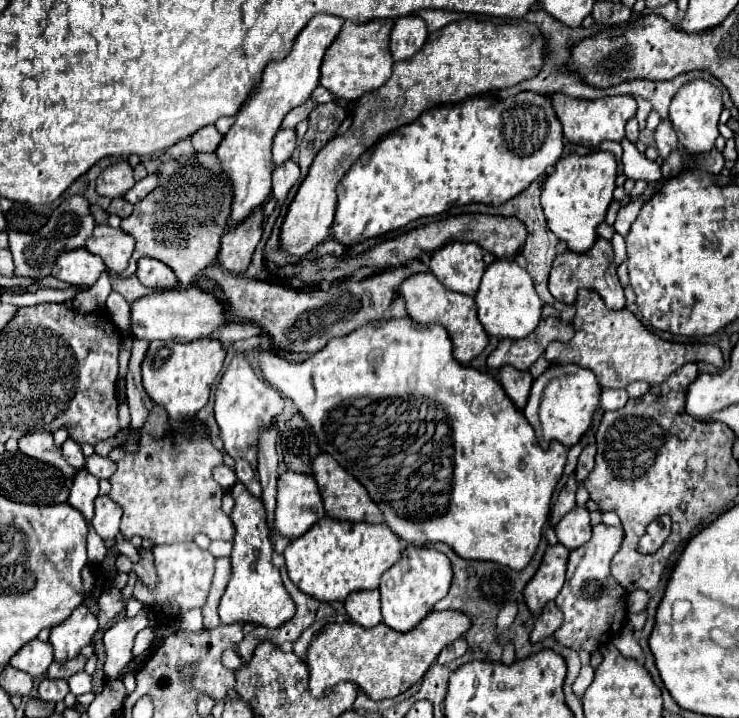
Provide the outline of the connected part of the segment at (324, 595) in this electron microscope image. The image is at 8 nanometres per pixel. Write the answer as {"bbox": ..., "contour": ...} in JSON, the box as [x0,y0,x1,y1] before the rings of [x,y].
{"bbox":[285,517,401,601],"contour":[[[331,517],[319,519],[307,533],[285,549],[289,579],[307,595],[321,601],[343,601],[349,593],[377,589],[381,575],[401,559],[401,539],[385,523],[353,523]]]}

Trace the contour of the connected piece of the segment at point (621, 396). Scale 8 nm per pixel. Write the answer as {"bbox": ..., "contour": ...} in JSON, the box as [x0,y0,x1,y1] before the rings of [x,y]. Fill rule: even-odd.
{"bbox":[601,389,629,411],"contour":[[[603,389],[601,391],[601,407],[605,411],[617,411],[625,407],[629,395],[625,389]]]}

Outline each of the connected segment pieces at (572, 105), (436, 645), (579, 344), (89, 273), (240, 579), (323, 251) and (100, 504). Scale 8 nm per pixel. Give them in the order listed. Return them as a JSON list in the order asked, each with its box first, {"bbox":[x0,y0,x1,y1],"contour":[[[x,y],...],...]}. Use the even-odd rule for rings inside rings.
[{"bbox":[553,93,637,147],"contour":[[[555,93],[553,97],[555,113],[563,125],[563,135],[567,141],[583,147],[597,147],[603,141],[623,141],[625,139],[625,123],[637,115],[637,103],[631,95],[603,97],[595,101],[571,99],[563,93]]]},{"bbox":[307,611,471,699],"contour":[[[431,611],[417,627],[407,633],[389,629],[385,623],[375,627],[361,627],[357,623],[329,623],[311,641],[307,651],[307,665],[311,671],[309,691],[313,697],[323,695],[341,681],[357,683],[371,699],[391,699],[415,685],[439,651],[465,635],[471,619],[461,611]]]},{"bbox":[545,289,723,387],"contour":[[[581,289],[577,295],[577,313],[573,319],[575,337],[569,343],[551,343],[545,357],[551,363],[573,363],[591,369],[597,375],[601,387],[627,387],[633,381],[647,381],[649,385],[663,383],[675,369],[693,361],[713,363],[723,367],[723,355],[717,345],[711,343],[669,343],[653,335],[643,323],[629,311],[611,311],[593,289]]]},{"bbox":[55,247,107,287],"contour":[[[83,247],[61,253],[55,265],[55,277],[69,285],[91,287],[95,285],[95,281],[103,271],[107,271],[103,259],[99,255],[85,251]]]},{"bbox":[219,483,295,629],"contour":[[[235,483],[235,487],[231,489],[231,495],[235,499],[231,521],[237,533],[233,541],[233,553],[231,553],[233,573],[219,603],[221,623],[241,621],[241,623],[265,625],[271,629],[279,627],[295,615],[295,607],[293,607],[293,599],[289,599],[289,593],[285,591],[279,579],[279,569],[275,569],[275,565],[271,563],[273,543],[269,539],[265,507],[261,499],[253,497],[243,483]]]},{"bbox":[311,237,345,259],"contour":[[[327,237],[321,245],[317,245],[313,251],[311,251],[311,259],[321,259],[325,255],[333,255],[333,257],[341,257],[345,253],[345,247],[341,243],[337,243],[333,237]]]},{"bbox":[93,497,121,543],"contour":[[[97,497],[95,499],[95,517],[93,517],[93,529],[95,533],[105,541],[111,543],[115,535],[119,533],[119,521],[121,521],[121,507],[113,503],[109,497]]]}]

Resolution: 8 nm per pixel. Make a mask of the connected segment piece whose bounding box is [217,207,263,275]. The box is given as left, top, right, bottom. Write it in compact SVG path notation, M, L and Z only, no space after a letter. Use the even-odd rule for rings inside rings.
M257 207L249 219L231 229L221 239L221 251L217 255L217 263L229 273L243 275L251 263L253 251L261 239L261 221L263 213Z

